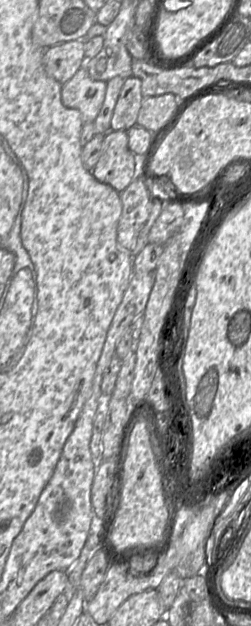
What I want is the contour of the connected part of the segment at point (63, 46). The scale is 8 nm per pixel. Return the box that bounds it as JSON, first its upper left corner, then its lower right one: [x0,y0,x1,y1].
[42,40,84,84]

